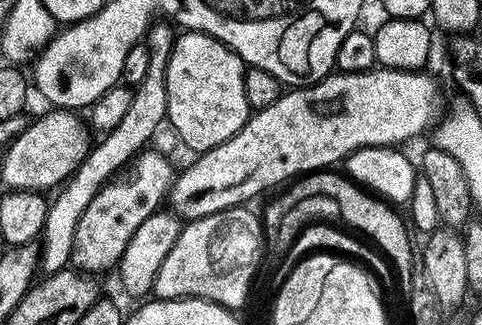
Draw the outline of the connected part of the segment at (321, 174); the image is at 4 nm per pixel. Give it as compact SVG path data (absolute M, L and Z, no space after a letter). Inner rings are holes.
M336 169L309 171L307 175L301 175L291 180L283 189L277 190L271 196L273 199L265 205L264 213L262 212L263 226L268 229L278 226L280 218L290 214L295 203L308 203L311 199L329 199L336 206L337 213L349 223L347 226L353 232L359 233L365 240L375 244L381 256L394 268L394 275L398 283L400 279L402 288L408 289L411 285L411 251L414 240L408 236L410 227L405 216L400 216L396 212L399 210L393 204L361 187L359 183L352 182L347 174L337 171Z

